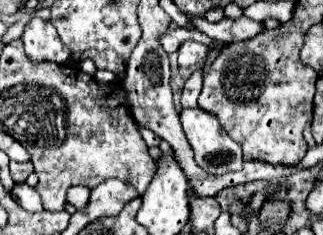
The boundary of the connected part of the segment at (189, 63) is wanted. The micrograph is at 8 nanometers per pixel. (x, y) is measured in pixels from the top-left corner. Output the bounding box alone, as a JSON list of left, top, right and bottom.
[178,41,210,69]

